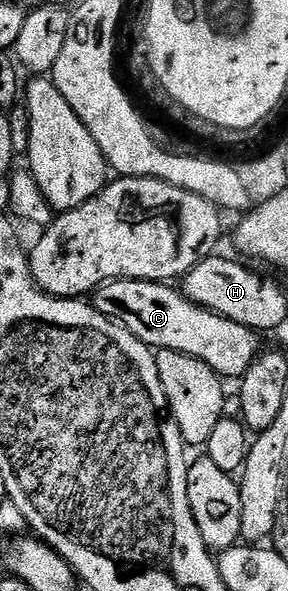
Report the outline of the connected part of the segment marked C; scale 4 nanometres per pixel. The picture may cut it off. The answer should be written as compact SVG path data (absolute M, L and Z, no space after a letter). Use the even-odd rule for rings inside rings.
M114 279L97 287L90 296L90 302L98 313L109 316L121 323L134 337L138 337L148 347L162 351L177 351L183 355L194 357L210 369L214 369L216 374L225 380L239 380L246 373L246 369L255 361L256 356L261 354L261 336L257 332L250 330L246 325L238 325L238 321L230 321L221 315L213 315L210 309L199 307L197 303L192 303L184 295L183 290L174 288L167 282L151 283L141 279Z

